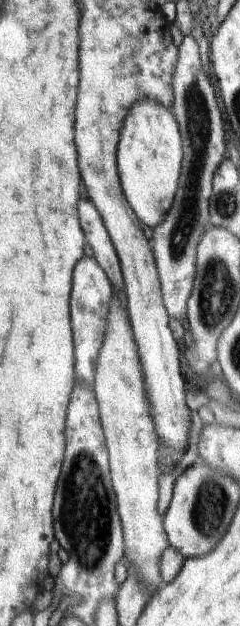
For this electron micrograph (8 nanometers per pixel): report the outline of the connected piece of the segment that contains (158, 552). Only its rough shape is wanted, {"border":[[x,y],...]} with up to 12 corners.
{"border":[[117,295],[94,389],[127,561],[154,596],[172,546],[162,439]]}

